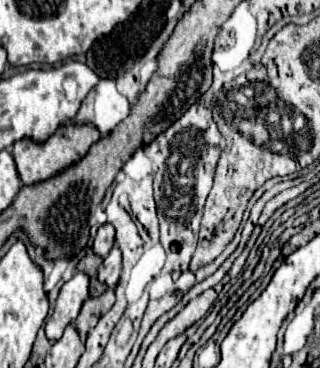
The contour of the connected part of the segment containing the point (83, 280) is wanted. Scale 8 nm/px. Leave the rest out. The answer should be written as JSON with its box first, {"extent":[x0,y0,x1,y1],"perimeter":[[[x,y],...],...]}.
{"extent":[46,271,90,343],"perimeter":[[[78,271],[70,281],[66,281],[60,289],[60,295],[56,299],[54,311],[52,315],[46,319],[46,337],[54,343],[60,339],[60,335],[64,333],[66,325],[70,325],[80,309],[82,303],[88,299],[88,285],[90,285],[90,277],[82,271]]]}

